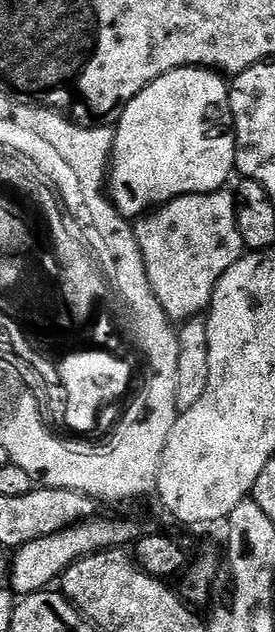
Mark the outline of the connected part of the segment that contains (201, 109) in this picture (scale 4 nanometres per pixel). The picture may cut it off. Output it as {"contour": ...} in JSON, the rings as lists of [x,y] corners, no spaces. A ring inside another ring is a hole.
{"contour":[[[201,67],[177,69],[176,71],[168,71],[168,75],[160,75],[160,79],[156,79],[148,87],[144,87],[144,91],[140,91],[140,95],[136,95],[124,106],[118,119],[114,134],[114,152],[110,155],[108,166],[108,196],[122,217],[137,219],[151,212],[155,207],[161,207],[167,201],[172,201],[175,197],[182,197],[186,193],[214,193],[227,184],[226,180],[229,179],[230,172],[232,174],[235,172],[234,160],[236,159],[238,144],[234,142],[234,116],[230,106],[230,85],[223,74],[213,69]]]}

